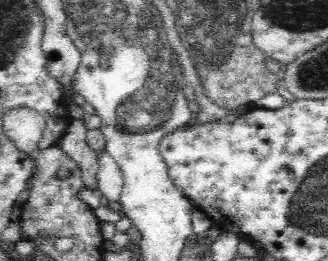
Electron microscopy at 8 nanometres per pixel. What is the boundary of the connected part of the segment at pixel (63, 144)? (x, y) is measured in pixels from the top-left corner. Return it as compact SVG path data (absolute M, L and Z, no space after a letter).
M73 119L56 146L79 165L84 186L94 190L97 188L99 161L98 154L85 143L87 131L83 119Z

